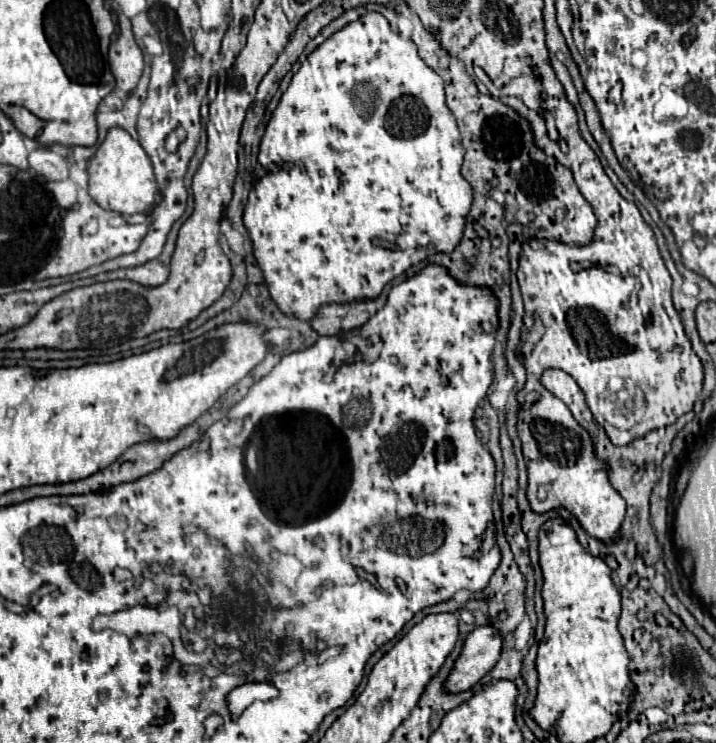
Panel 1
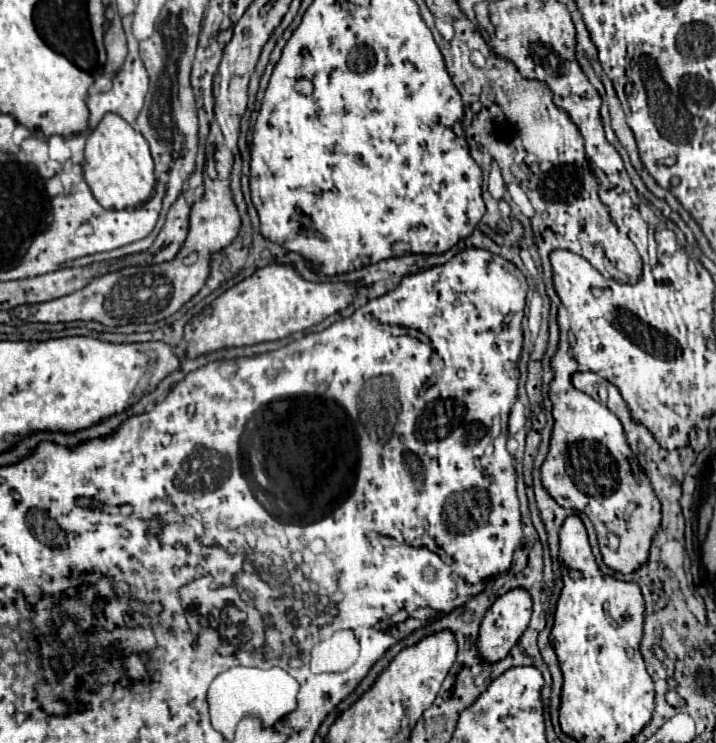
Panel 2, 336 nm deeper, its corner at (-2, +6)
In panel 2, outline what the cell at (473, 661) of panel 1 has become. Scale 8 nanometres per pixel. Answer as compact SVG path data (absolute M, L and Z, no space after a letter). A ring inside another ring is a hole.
M521 588L509 590L507 594L503 594L501 598L497 598L491 604L491 608L485 612L485 618L483 618L481 630L479 630L479 638L477 638L477 650L479 650L481 658L485 658L485 662L499 662L517 644L517 640L521 638L521 634L525 632L525 628L529 624L531 604L533 604L531 596Z

